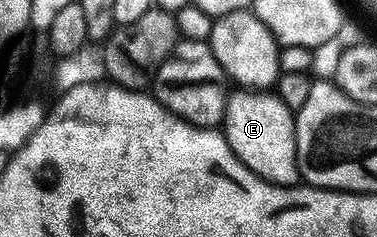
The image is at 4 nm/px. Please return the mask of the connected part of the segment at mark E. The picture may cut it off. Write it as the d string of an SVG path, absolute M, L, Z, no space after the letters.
M233 91L228 93L223 121L223 135L231 150L259 178L272 184L296 185L299 173L294 113L272 91Z

